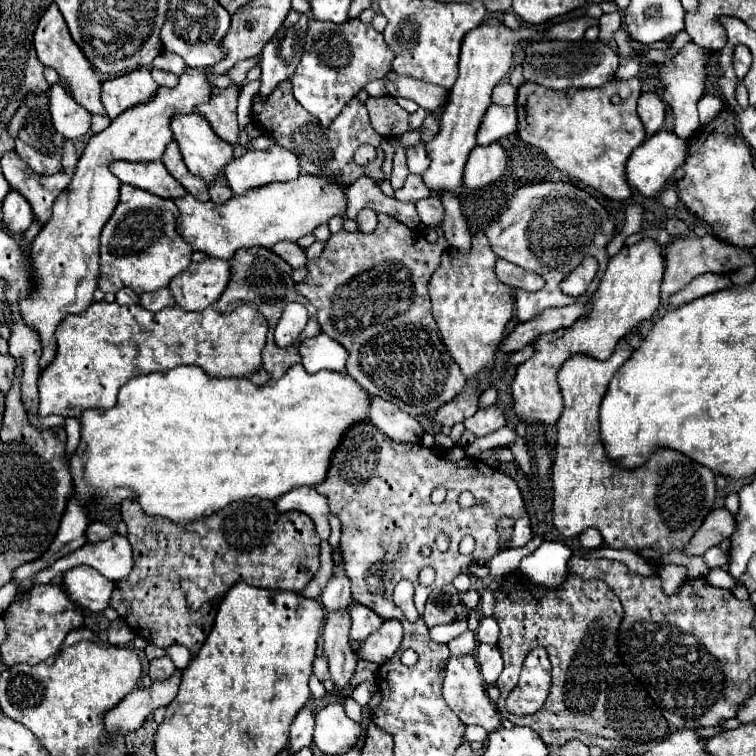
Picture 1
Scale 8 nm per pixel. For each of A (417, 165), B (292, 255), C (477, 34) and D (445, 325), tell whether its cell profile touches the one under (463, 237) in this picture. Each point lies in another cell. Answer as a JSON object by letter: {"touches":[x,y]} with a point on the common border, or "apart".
{"A":"apart","B":"apart","C":{"touches":[449,192]},"D":{"touches":[462,251]}}

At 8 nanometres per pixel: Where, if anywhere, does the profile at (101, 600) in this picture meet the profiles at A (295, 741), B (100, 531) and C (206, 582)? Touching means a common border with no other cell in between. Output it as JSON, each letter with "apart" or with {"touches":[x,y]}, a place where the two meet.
{"A":"apart","B":"apart","C":{"touches":[112,593]}}

